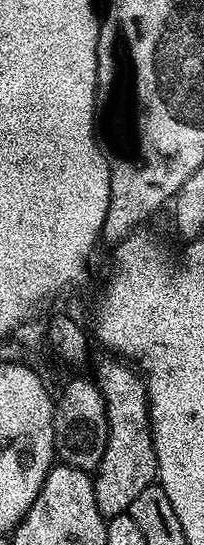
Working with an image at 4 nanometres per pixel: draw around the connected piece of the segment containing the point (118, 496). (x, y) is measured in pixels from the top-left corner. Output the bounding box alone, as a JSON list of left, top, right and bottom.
[92,355,158,517]

